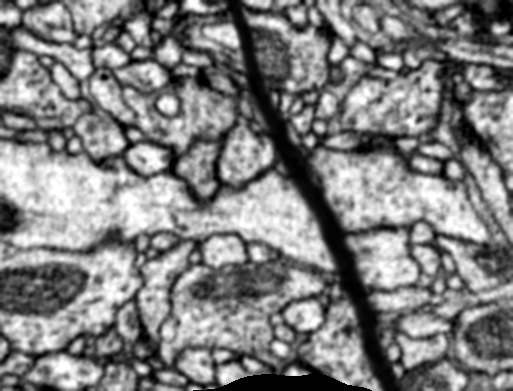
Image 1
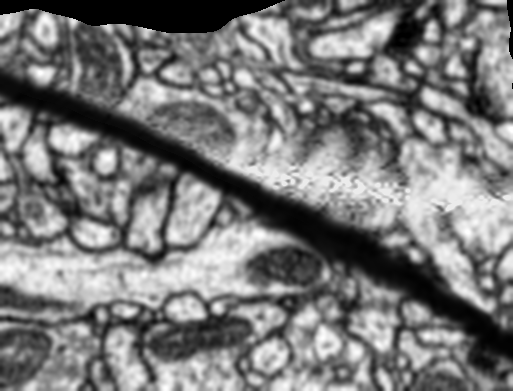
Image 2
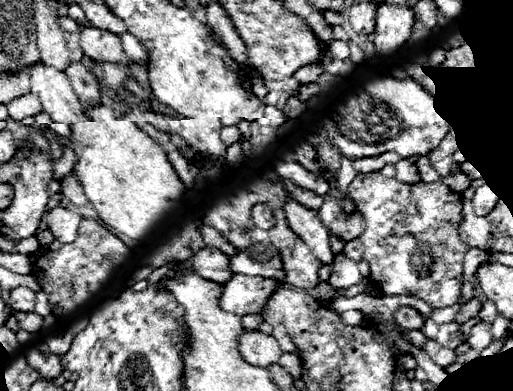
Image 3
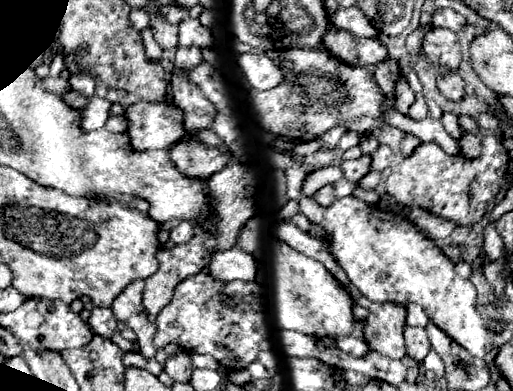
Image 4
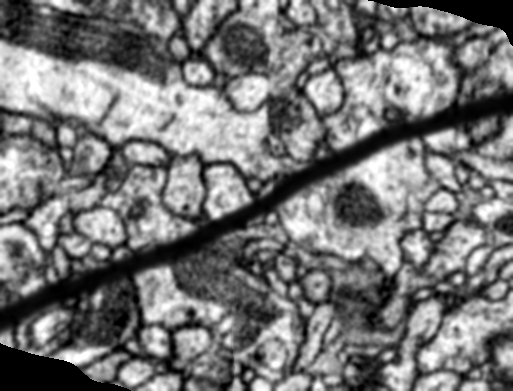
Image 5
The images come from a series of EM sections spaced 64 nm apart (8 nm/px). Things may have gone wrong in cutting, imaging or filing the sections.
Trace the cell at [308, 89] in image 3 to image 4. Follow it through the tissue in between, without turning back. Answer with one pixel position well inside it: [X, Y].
[382, 158]

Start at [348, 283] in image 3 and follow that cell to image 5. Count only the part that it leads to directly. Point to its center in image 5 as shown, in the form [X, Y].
[78, 246]

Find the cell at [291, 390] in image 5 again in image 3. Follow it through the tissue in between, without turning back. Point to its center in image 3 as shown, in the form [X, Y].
[362, 16]

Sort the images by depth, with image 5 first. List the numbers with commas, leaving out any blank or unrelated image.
5, 2, 1, 4, 3

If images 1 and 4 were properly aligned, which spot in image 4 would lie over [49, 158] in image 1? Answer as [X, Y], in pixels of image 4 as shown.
[89, 124]

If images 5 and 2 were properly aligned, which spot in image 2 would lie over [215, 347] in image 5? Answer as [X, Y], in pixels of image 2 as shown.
[195, 66]

